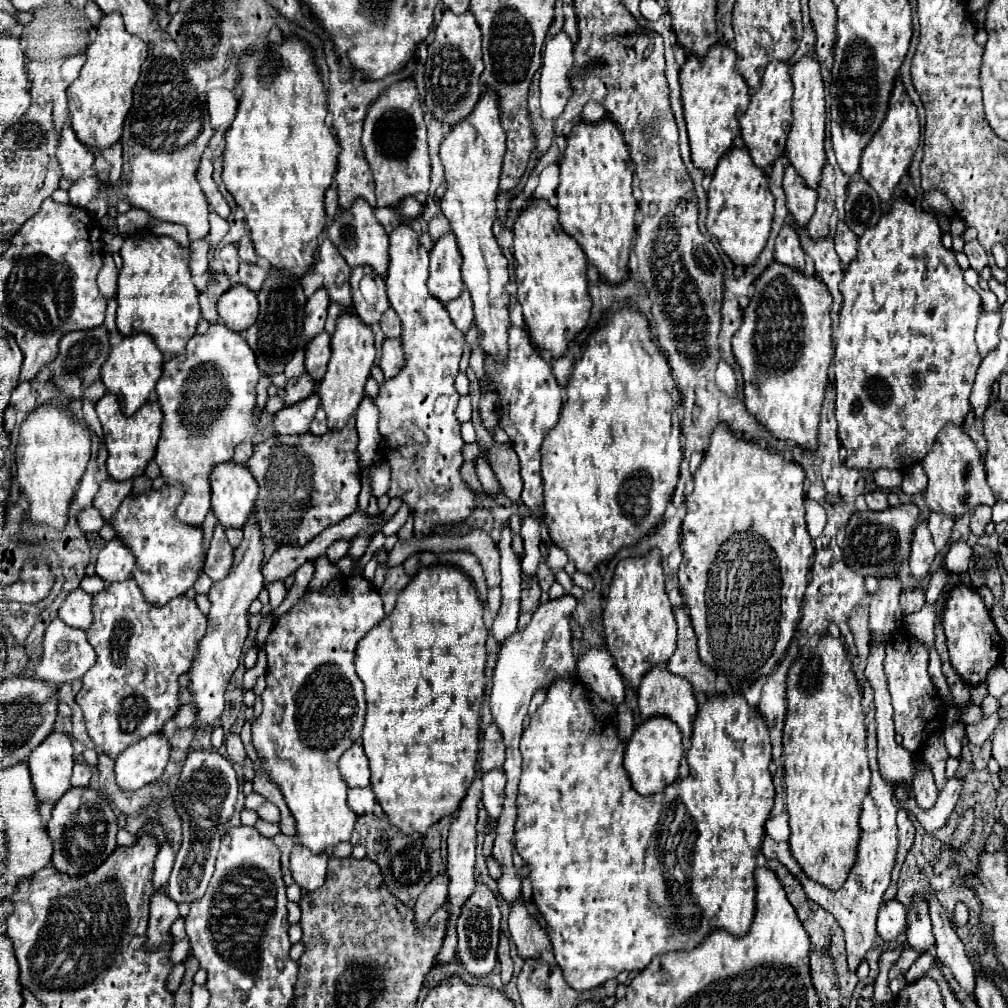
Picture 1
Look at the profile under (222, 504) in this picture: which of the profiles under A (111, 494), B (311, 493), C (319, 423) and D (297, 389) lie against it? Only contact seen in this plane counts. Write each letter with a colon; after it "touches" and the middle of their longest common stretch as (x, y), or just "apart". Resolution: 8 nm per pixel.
A: apart
B: touches (257, 485)
C: apart
D: apart

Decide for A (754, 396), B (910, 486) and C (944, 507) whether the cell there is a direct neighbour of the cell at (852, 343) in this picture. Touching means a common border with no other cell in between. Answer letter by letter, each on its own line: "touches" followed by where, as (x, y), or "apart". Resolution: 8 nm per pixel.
A: touches (832, 355)
B: touches (912, 465)
C: touches (936, 437)

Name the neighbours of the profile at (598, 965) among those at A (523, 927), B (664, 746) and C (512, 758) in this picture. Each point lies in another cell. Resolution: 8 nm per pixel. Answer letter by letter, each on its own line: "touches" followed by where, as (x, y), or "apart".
A: touches (552, 944)
B: touches (631, 782)
C: touches (517, 787)

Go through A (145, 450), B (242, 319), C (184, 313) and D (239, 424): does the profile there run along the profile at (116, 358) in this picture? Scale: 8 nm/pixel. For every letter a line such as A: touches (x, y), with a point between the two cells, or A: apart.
A: touches (120, 406)
B: apart
C: touches (149, 335)
D: touches (159, 378)

